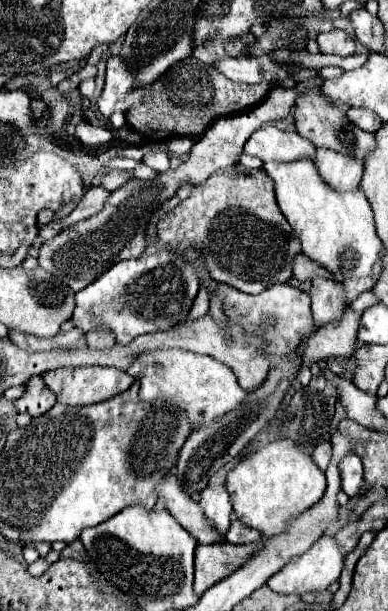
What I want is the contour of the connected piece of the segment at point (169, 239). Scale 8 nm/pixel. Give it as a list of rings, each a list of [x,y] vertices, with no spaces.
[[[239,163],[213,173],[205,183],[197,185],[189,199],[181,201],[157,223],[157,233],[161,247],[197,245],[203,251],[211,277],[243,293],[261,293],[275,283],[287,283],[293,275],[293,259],[301,253],[301,243],[293,237],[289,221],[283,217],[275,201],[273,179],[263,169],[245,169]]]

